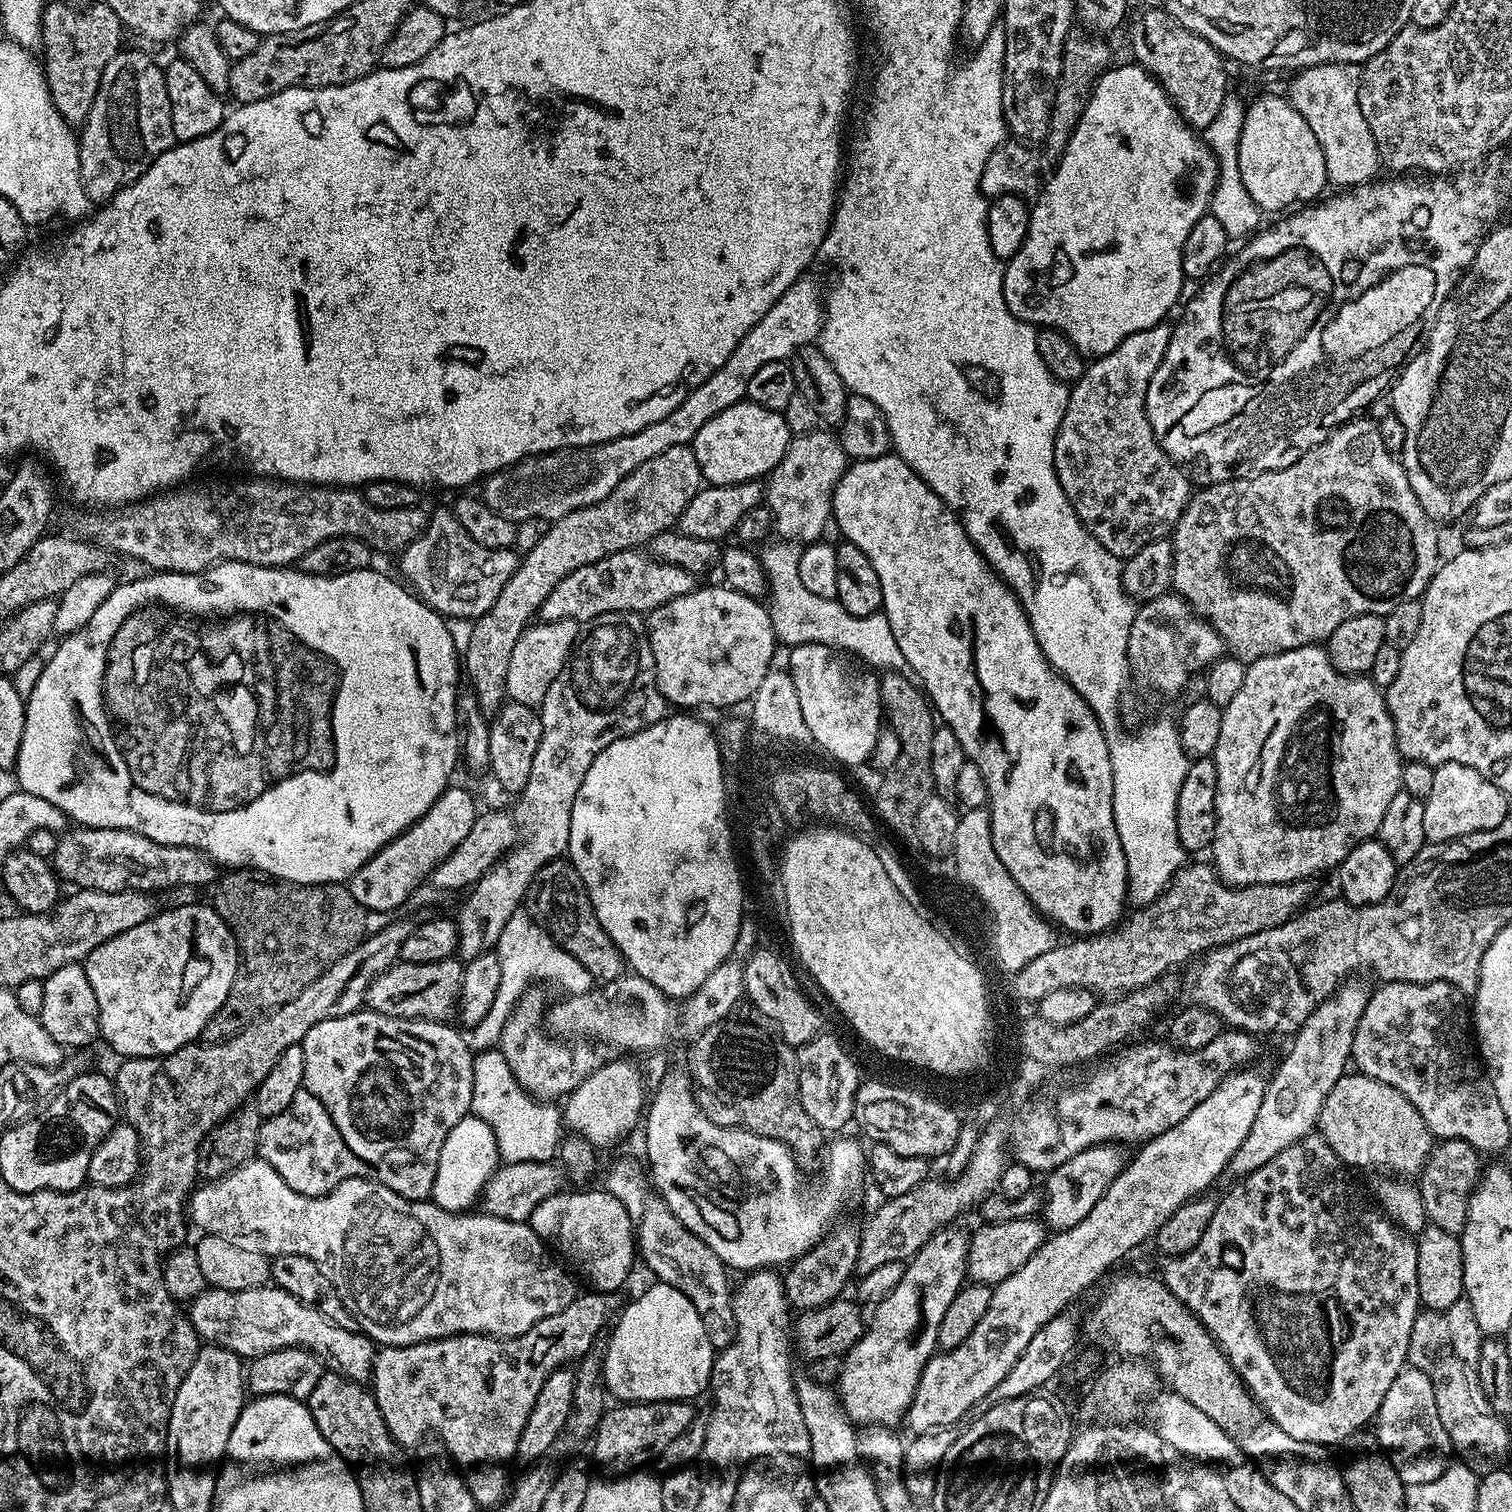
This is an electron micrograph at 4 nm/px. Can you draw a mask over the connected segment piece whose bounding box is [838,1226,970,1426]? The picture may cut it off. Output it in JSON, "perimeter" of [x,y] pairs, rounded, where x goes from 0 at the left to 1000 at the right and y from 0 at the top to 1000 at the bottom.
{"perimeter":[[[625,811],[608,825],[606,830],[600,834],[597,848],[584,861],[579,863],[579,874],[571,880],[571,884],[558,897],[558,903],[554,913],[554,923],[561,937],[567,943],[584,942],[593,943],[601,935],[601,931],[608,916],[610,906],[616,897],[620,894],[620,880],[623,877],[623,871],[628,861],[638,851],[640,843],[641,815],[635,811]]]}

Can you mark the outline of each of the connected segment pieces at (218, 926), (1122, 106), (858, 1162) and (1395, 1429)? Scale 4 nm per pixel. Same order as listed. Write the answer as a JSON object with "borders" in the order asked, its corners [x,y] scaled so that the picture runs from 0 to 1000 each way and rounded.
{"borders":[[[[119,598],[109,603],[104,603],[97,610],[87,615],[81,615],[81,618],[67,623],[56,633],[54,637],[57,647],[60,647],[62,660],[65,660],[66,685],[68,690],[71,690],[79,700],[109,698],[132,688],[135,679],[144,674],[151,662],[156,648],[156,621],[143,601],[135,598]]],[[[751,41],[743,42],[741,45],[739,44],[733,44],[732,48],[729,48],[725,53],[725,56],[722,60],[722,65],[718,67],[718,73],[716,75],[716,78],[713,81],[713,83],[709,87],[708,94],[705,97],[705,99],[702,102],[702,104],[698,108],[696,117],[690,120],[689,124],[685,130],[684,134],[682,136],[680,142],[680,154],[676,160],[676,163],[673,165],[673,168],[671,168],[669,172],[666,173],[664,178],[664,196],[665,197],[665,202],[668,205],[668,208],[671,208],[675,212],[677,212],[679,214],[687,216],[688,217],[698,217],[702,221],[705,221],[708,224],[708,226],[710,226],[710,229],[714,231],[718,237],[724,237],[726,235],[731,235],[734,234],[734,231],[737,231],[737,229],[739,229],[745,224],[747,224],[747,221],[753,221],[753,218],[758,218],[761,216],[768,214],[771,211],[770,209],[778,201],[778,198],[780,196],[780,192],[782,192],[783,188],[784,188],[784,183],[782,179],[782,165],[784,157],[787,155],[787,152],[790,152],[790,147],[792,147],[792,144],[795,144],[799,140],[802,134],[802,126],[804,124],[804,118],[806,118],[806,107],[803,104],[803,102],[800,100],[798,95],[792,89],[792,85],[788,85],[783,79],[779,75],[779,73],[775,69],[775,66],[771,62],[771,60],[767,55],[759,48],[757,45],[755,45]]],[[[454,708],[440,710],[434,726],[432,728],[431,726],[428,731],[425,749],[425,746],[426,759],[429,761],[427,770],[433,788],[434,786],[437,788],[435,788],[436,793],[440,795],[442,800],[454,811],[454,813],[464,819],[464,821],[475,829],[479,837],[484,840],[487,839],[489,843],[513,840],[535,828],[556,806],[556,801],[563,795],[563,791],[571,787],[571,780],[573,783],[572,757],[566,754],[553,754],[551,757],[550,755],[544,760],[545,771],[540,780],[540,791],[537,791],[529,778],[528,765],[517,755],[502,751],[491,745],[472,745],[472,742],[470,742],[462,731],[459,715]]],[[[929,903],[919,914],[919,919],[917,919],[917,925],[914,925],[914,930],[910,933],[909,945],[910,952],[913,955],[915,962],[922,970],[925,978],[931,983],[948,980],[958,972],[961,965],[959,948],[956,948],[956,943],[954,943],[954,938],[951,938],[951,927],[948,927],[948,917],[940,906]]]]}

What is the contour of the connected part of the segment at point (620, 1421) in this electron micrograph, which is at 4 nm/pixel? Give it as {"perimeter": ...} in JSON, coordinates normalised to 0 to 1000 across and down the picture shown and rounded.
{"perimeter":[[[432,926],[431,927],[410,927],[408,931],[403,931],[393,945],[394,953],[392,955],[392,960],[394,966],[400,971],[402,975],[415,975],[419,972],[427,970],[428,966],[433,966],[440,959],[442,954],[446,954],[451,946],[458,942],[458,938],[462,936],[461,932],[458,932],[457,928],[452,926]]]}

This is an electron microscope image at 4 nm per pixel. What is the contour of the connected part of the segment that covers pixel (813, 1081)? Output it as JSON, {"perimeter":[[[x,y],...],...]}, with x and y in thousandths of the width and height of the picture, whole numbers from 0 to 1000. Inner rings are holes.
{"perimeter":[[[543,684],[526,693],[526,706],[529,707],[530,732],[546,750],[553,749],[564,743],[566,737],[566,724],[570,716],[569,706],[556,691],[553,685]]]}

